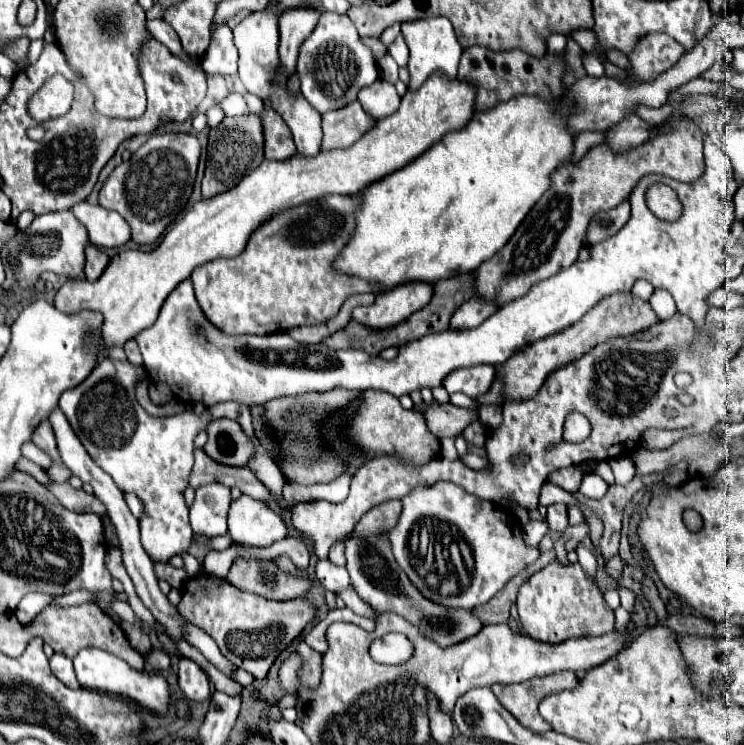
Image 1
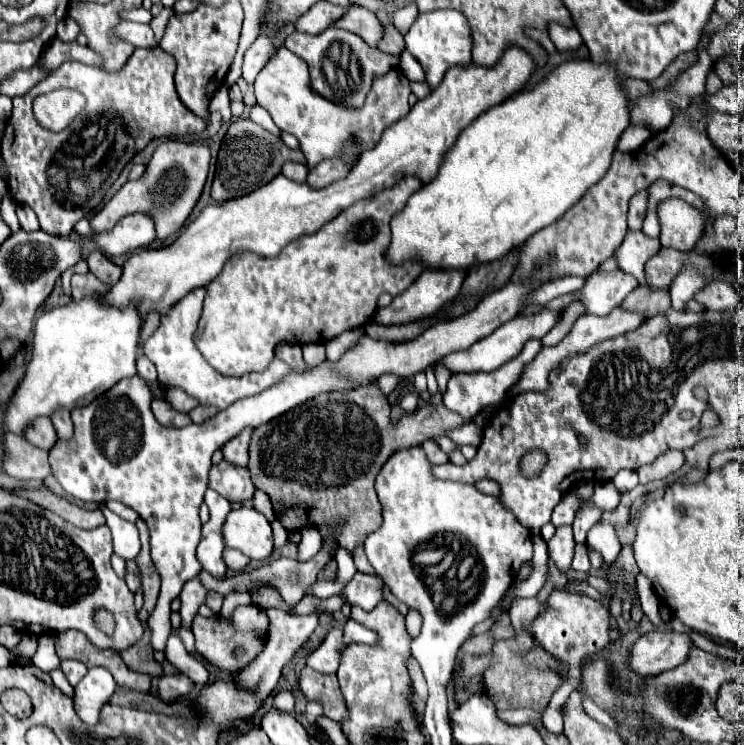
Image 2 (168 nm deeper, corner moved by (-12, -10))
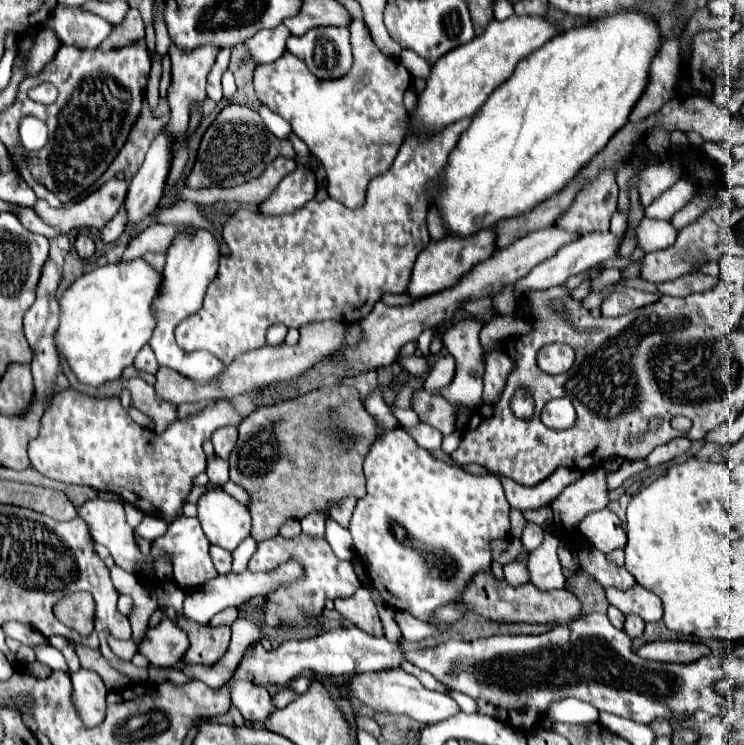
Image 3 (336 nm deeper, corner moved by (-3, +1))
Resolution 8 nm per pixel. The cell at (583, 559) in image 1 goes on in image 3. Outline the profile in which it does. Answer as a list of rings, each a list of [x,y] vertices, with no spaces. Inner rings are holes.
[[[603,508],[599,512],[591,512],[587,518],[583,518],[579,524],[579,534],[583,538],[587,538],[593,548],[597,548],[605,554],[609,554],[617,548],[623,548],[625,540],[627,540],[619,518],[607,508]]]

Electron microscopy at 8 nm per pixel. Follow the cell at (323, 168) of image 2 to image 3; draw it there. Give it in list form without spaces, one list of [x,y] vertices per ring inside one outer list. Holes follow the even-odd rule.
[[[299,166],[279,182],[275,192],[259,206],[259,212],[273,216],[289,214],[305,206],[309,200],[313,200],[315,192],[317,192],[315,172]]]

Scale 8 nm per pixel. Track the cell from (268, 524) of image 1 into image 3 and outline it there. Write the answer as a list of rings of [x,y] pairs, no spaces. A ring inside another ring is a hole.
[[[211,488],[197,502],[197,518],[211,544],[233,552],[251,534],[249,508],[225,490]]]

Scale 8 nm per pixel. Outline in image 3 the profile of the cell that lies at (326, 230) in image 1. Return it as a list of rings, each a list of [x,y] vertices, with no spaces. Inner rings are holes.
[[[459,120],[451,128],[429,136],[429,140],[409,136],[411,140],[407,138],[401,144],[387,174],[379,174],[369,182],[365,204],[359,208],[347,208],[333,198],[325,198],[323,202],[311,200],[289,216],[261,216],[255,210],[237,210],[223,226],[223,242],[229,254],[221,254],[219,272],[207,288],[203,308],[175,328],[179,348],[185,352],[207,350],[227,366],[235,356],[263,348],[265,332],[273,324],[285,324],[287,328],[301,328],[321,320],[353,324],[371,312],[383,292],[403,294],[419,252],[431,240],[425,222],[429,210],[425,184],[441,174],[449,152],[467,126],[469,120]]]

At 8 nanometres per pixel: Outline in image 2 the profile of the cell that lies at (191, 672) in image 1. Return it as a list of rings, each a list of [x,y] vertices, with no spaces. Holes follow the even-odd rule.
[[[172,633],[168,637],[168,643],[164,647],[164,657],[176,671],[188,675],[196,685],[206,685],[208,671],[206,671],[204,663],[198,661],[192,653],[188,653],[184,649],[184,643],[180,641],[180,637],[176,633]]]

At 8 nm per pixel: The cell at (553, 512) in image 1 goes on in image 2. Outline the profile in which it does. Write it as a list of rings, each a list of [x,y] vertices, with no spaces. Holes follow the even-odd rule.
[[[558,527],[554,537],[548,541],[548,555],[550,561],[566,573],[572,563],[574,555],[574,537],[572,537],[572,527]]]

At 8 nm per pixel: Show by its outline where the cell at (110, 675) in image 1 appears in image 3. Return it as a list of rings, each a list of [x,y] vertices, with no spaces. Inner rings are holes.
[[[81,668],[77,672],[71,672],[71,684],[73,694],[71,700],[79,712],[79,718],[87,726],[97,726],[105,718],[105,696],[107,688],[97,672],[91,672],[87,668]]]

